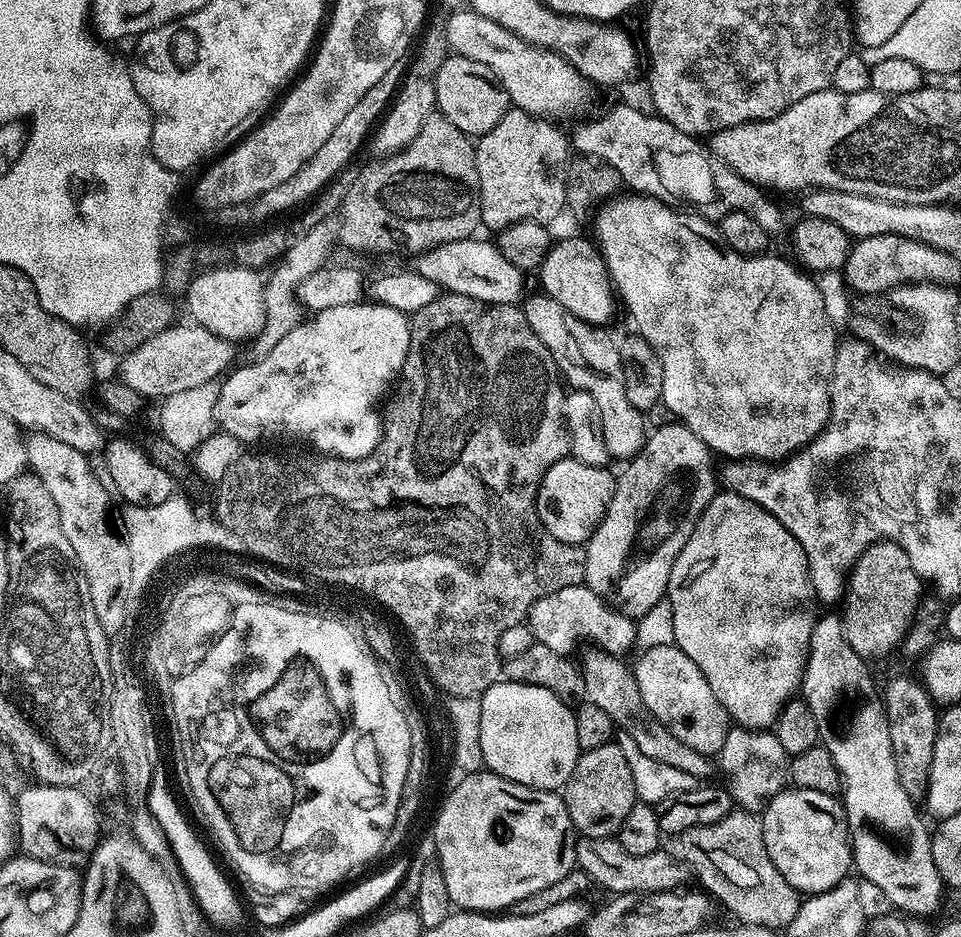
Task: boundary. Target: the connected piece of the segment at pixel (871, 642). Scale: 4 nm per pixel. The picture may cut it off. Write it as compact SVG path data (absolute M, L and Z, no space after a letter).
M879 540L878 543L871 544L852 565L846 581L846 591L842 597L842 605L844 604L842 619L850 646L854 646L854 650L869 662L880 660L894 650L896 652L914 619L922 597L920 587L921 578L914 570L914 566L910 566L910 558L906 550L902 550L902 546L898 546L893 540Z

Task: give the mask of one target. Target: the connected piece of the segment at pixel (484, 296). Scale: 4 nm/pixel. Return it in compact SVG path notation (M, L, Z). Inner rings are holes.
M469 238L467 240L455 240L454 242L446 242L440 244L436 248L429 248L425 252L419 253L415 257L414 271L428 278L430 282L434 282L437 289L444 292L453 292L454 294L462 294L470 298L478 298L487 304L516 304L521 299L524 288L525 273L512 265L500 253L500 249L490 240L476 240L477 238Z

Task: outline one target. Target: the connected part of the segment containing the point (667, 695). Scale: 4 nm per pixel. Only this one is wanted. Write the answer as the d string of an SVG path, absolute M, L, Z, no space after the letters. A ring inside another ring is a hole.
M675 643L646 649L639 655L640 661L634 664L634 671L638 690L642 690L642 702L646 702L652 713L677 738L682 738L686 746L694 746L694 750L711 757L719 754L722 742L726 742L730 717L718 698L714 698L714 690L710 690L710 682L706 682L702 670L698 670Z

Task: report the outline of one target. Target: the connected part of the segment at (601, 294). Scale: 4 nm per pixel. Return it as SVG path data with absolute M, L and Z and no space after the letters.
M568 236L557 244L555 241L544 255L538 275L540 284L544 287L541 288L543 295L562 302L570 314L582 318L586 323L604 326L612 316L612 300L614 304L612 277L604 265L599 247L591 239L588 240L583 240L580 236Z

